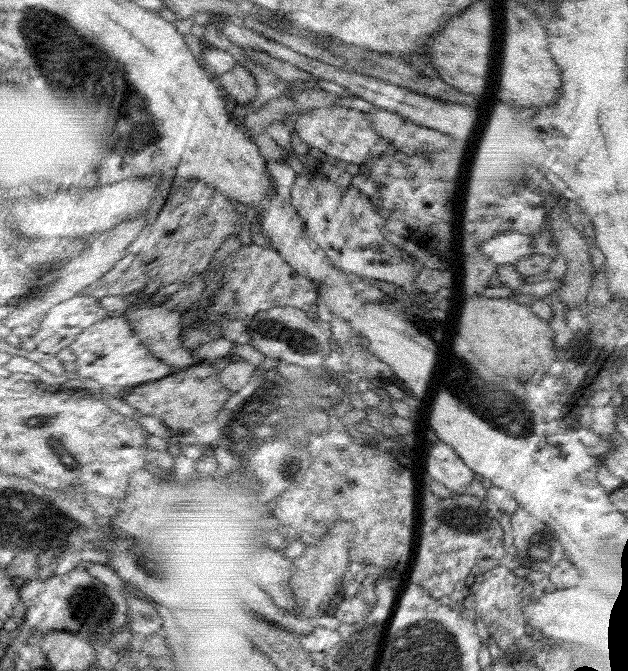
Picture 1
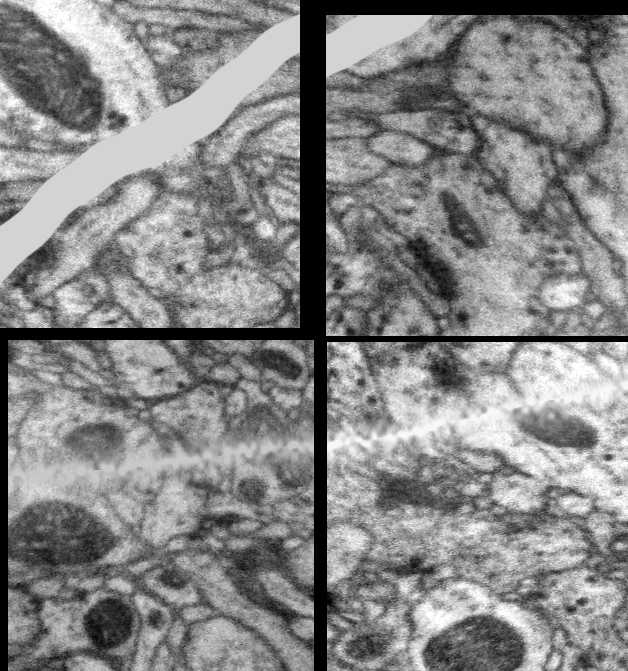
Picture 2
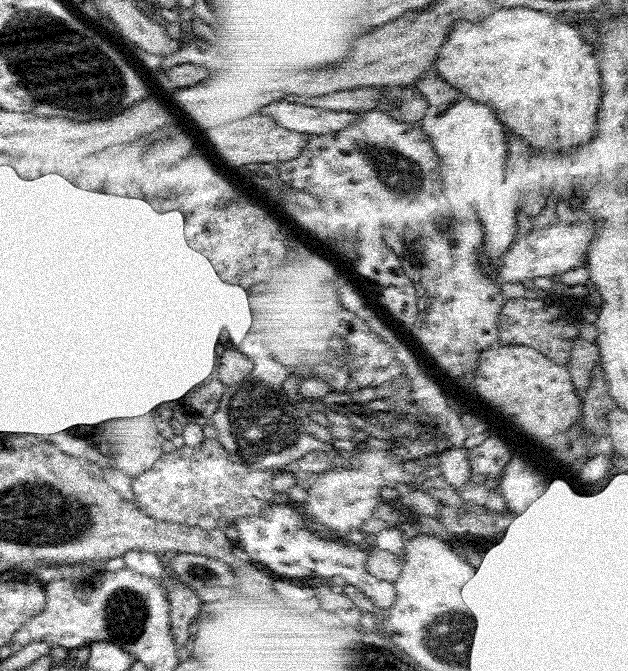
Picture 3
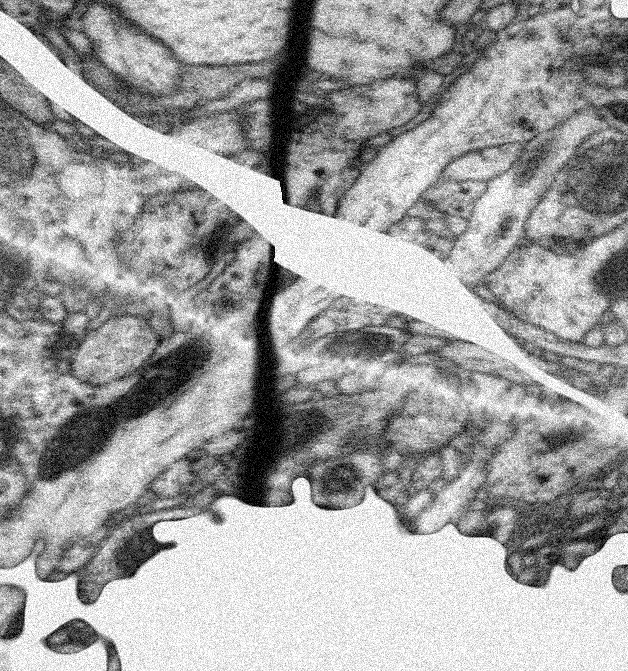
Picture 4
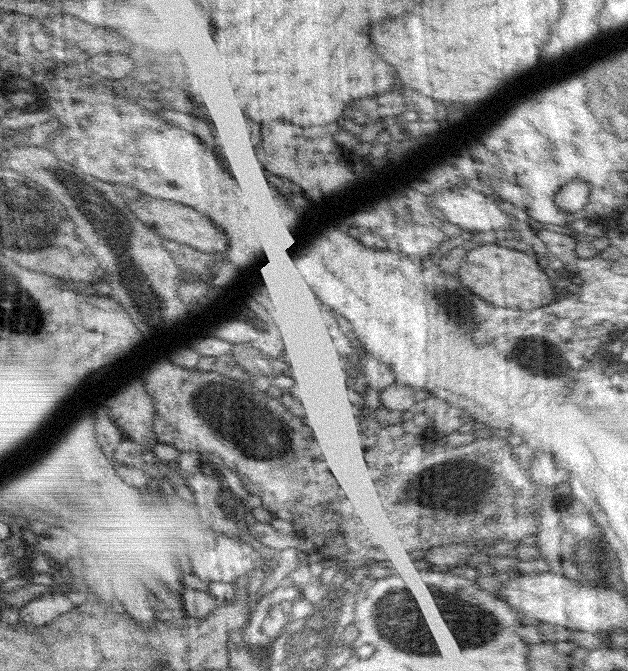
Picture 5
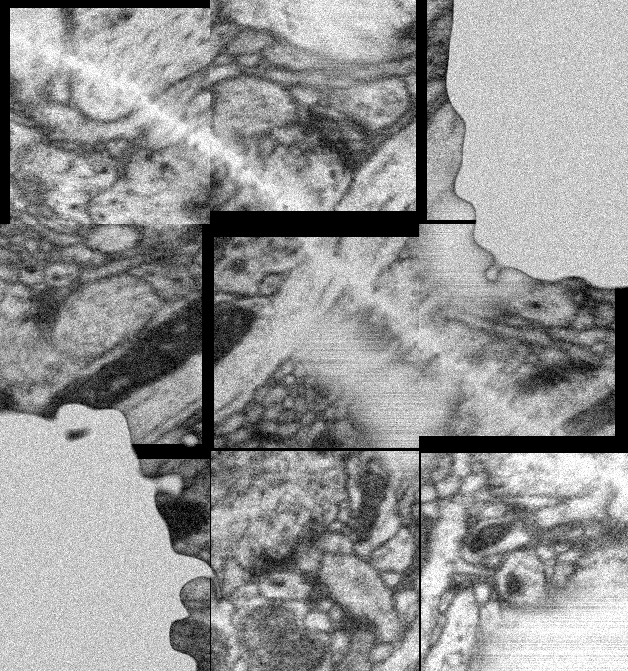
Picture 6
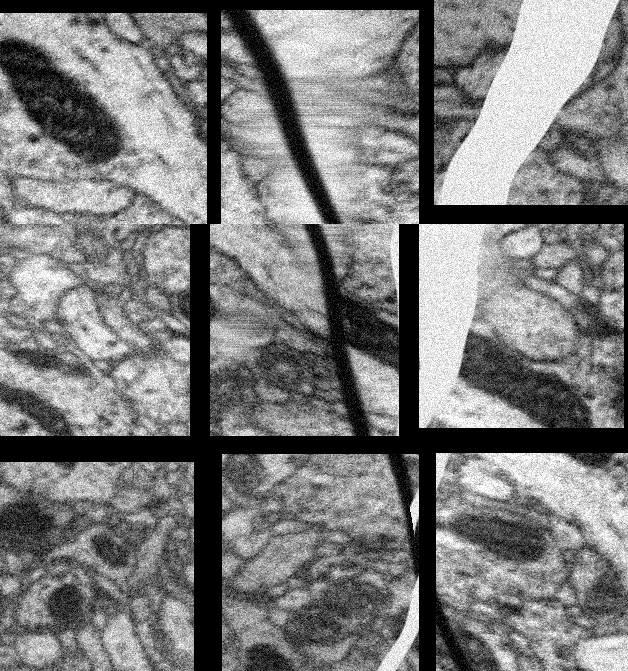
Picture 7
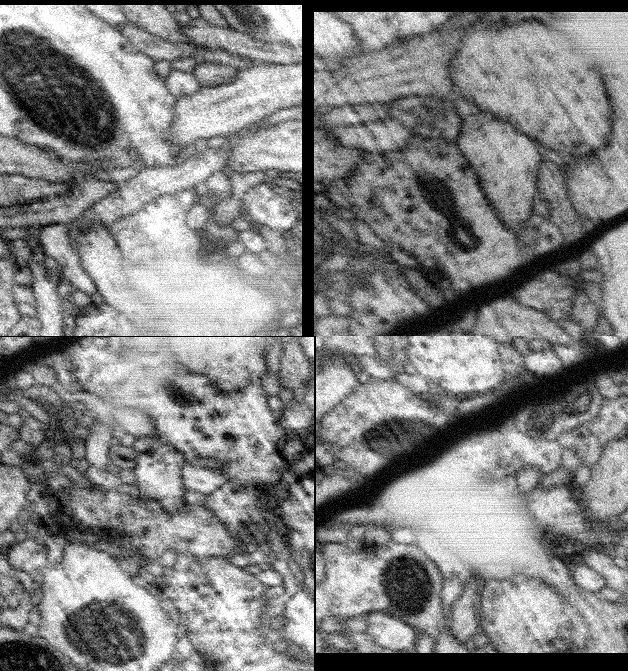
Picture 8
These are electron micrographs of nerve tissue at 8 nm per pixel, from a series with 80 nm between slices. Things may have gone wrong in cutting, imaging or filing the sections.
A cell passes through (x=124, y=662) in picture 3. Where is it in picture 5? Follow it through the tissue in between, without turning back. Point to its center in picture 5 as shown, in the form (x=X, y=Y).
(x=41, y=612)

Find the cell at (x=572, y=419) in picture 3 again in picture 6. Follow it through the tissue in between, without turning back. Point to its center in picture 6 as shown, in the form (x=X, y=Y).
(x=102, y=316)

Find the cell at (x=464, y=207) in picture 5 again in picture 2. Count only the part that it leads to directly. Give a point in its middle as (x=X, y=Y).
(x=562, y=294)

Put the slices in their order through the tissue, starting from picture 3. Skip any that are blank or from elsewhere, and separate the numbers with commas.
3, 8, 2, 1, 7, 6, 4, 5

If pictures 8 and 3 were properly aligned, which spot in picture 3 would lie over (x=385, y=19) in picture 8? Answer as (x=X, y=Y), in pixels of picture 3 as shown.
(x=360, y=10)

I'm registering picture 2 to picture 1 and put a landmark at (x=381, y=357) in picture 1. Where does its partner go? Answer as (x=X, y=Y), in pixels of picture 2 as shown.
(x=370, y=391)

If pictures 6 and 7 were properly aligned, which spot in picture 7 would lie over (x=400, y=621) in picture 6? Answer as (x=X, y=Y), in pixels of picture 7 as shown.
(x=183, y=622)

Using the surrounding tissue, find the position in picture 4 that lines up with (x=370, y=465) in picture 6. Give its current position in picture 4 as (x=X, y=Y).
(x=337, y=463)

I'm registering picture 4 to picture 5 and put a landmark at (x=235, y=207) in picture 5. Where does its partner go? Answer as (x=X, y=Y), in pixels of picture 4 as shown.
(x=423, y=146)

